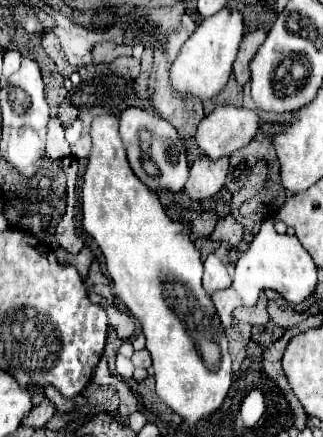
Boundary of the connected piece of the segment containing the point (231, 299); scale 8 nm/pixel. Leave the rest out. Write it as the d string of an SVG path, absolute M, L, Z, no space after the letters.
M230 287L230 289L224 289L224 291L216 291L212 295L212 301L216 305L216 311L218 311L220 319L222 319L222 325L230 327L230 323L232 323L232 311L240 305L234 289Z

